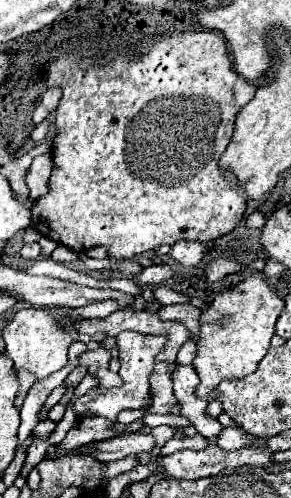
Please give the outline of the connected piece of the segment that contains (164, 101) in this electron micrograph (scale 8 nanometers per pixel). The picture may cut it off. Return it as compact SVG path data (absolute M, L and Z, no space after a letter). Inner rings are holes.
M188 30L188 32L174 32L174 34L166 34L154 42L148 44L146 52L128 58L128 56L116 56L112 60L108 60L104 54L102 56L94 56L90 52L90 38L80 40L78 44L70 46L68 50L64 50L52 64L50 64L50 86L60 86L62 90L62 98L60 98L60 106L56 110L56 118L54 118L54 126L56 126L56 138L54 138L54 146L52 146L52 160L54 160L54 168L52 168L52 176L48 182L48 194L40 196L34 206L32 206L32 228L38 230L42 236L48 236L68 248L72 248L74 252L86 252L94 246L106 246L108 254L116 260L126 260L144 252L154 250L160 244L174 244L178 240L200 240L200 242L210 242L214 238L224 236L226 232L230 232L232 228L238 226L238 222L242 220L242 214L246 210L246 190L236 182L234 174L226 172L220 168L220 156L226 150L226 136L220 136L220 132L232 132L232 124L236 118L236 112L248 102L252 100L256 86L250 84L248 80L244 80L238 72L234 72L232 60L226 52L226 44L224 38L218 36L218 32L212 30ZM136 160L140 160L140 164L144 164L144 160L148 160L148 168L156 168L156 164L164 164L164 168L168 168L168 164L172 164L172 168L184 168L184 180L156 180L156 176L136 176L136 172L132 172L132 168L136 168Z

